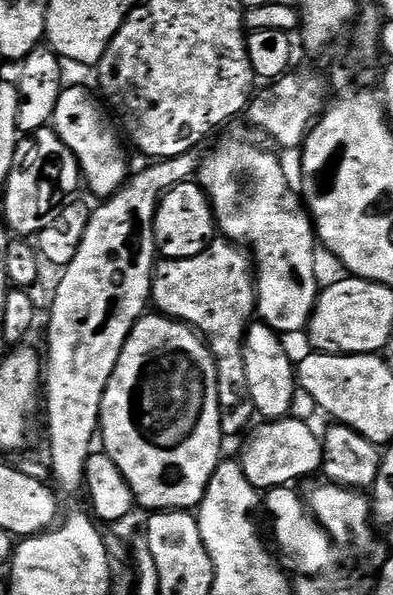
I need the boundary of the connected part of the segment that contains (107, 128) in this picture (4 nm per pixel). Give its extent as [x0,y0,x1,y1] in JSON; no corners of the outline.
[52,86,132,200]

